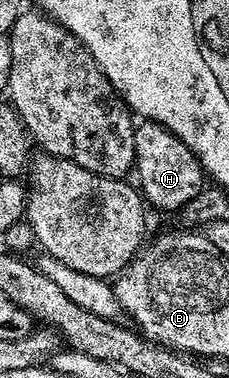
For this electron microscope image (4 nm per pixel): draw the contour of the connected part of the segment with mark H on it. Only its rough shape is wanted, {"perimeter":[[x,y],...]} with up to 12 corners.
{"perimeter":[[160,123],[134,127],[137,188],[181,211],[204,188],[198,157]]}

